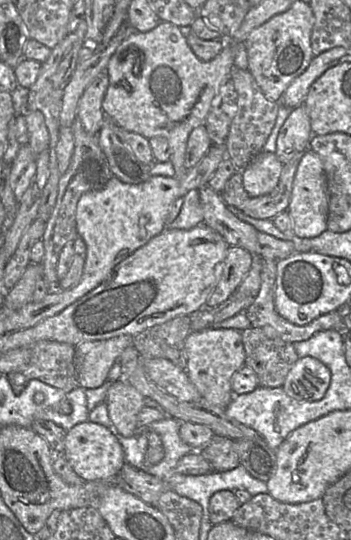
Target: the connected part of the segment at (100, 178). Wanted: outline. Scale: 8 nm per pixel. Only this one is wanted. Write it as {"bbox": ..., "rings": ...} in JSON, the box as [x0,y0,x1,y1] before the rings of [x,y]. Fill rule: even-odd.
{"bbox":[40,118,113,290],"rings":[[[77,118],[74,120],[71,129],[74,137],[73,154],[66,172],[60,176],[56,203],[46,222],[42,236],[45,253],[40,264],[43,268],[43,278],[50,290],[56,290],[60,281],[57,278],[57,264],[61,250],[68,242],[73,242],[78,236],[76,207],[80,197],[86,192],[102,189],[113,177],[106,155],[99,145],[97,135],[87,133]]]}

